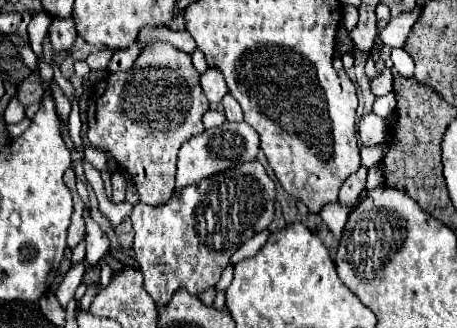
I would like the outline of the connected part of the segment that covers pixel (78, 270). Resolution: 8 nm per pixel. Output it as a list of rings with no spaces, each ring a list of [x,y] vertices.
[[[79,261],[79,263],[73,263],[71,265],[71,269],[67,271],[67,275],[63,277],[63,281],[61,281],[61,285],[59,285],[59,289],[57,289],[57,299],[59,299],[59,303],[65,307],[69,301],[71,301],[71,297],[75,295],[75,289],[79,287],[79,283],[83,281],[83,275],[85,275],[85,263],[83,261]]]

